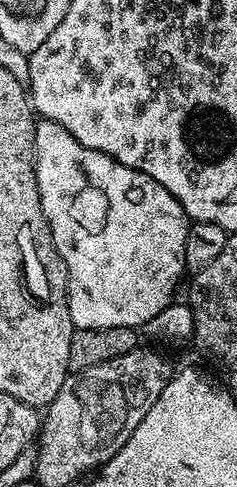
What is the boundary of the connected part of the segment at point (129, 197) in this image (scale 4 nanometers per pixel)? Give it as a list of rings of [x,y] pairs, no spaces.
[[[41,118],[35,128],[33,163],[37,169],[39,200],[43,204],[43,216],[47,216],[47,224],[51,228],[53,243],[63,260],[65,271],[69,277],[69,311],[74,327],[79,330],[123,328],[124,326],[141,328],[146,322],[150,322],[152,318],[159,316],[159,312],[163,312],[163,308],[170,306],[178,297],[177,285],[181,282],[181,273],[186,273],[187,270],[185,245],[187,244],[187,232],[191,220],[186,216],[184,208],[181,207],[181,202],[175,200],[175,196],[171,196],[171,192],[167,192],[167,188],[163,188],[163,184],[151,180],[151,176],[147,176],[135,168],[127,168],[127,164],[119,164],[111,156],[107,156],[103,152],[95,152],[91,148],[79,144],[79,140],[75,140],[75,136],[71,136],[71,132],[67,132],[67,128],[63,128],[63,124],[55,124],[46,118]]]

